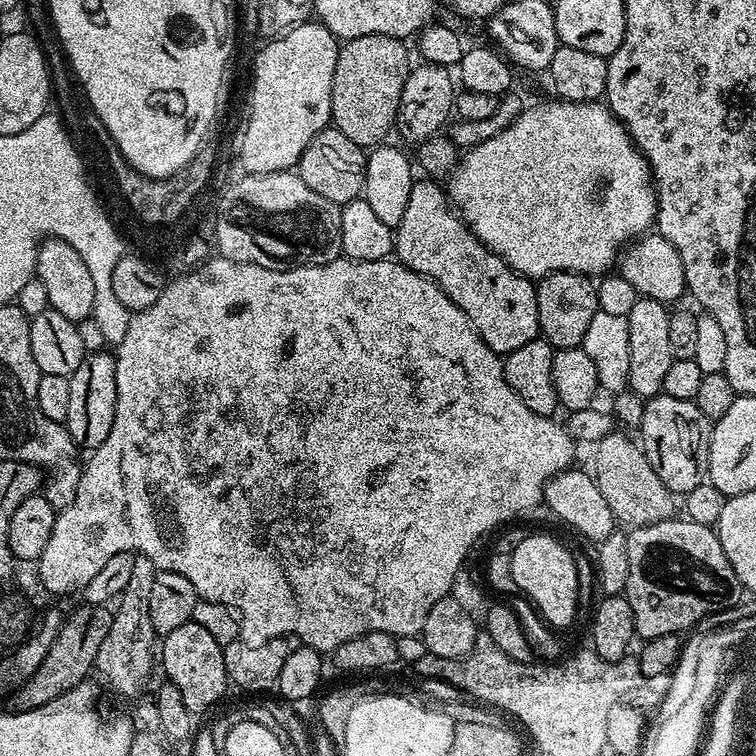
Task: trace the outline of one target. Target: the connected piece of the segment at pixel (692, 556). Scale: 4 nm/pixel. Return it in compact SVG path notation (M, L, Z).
M673 518L656 525L633 527L627 537L630 578L626 578L624 592L634 610L637 637L649 640L662 634L684 634L688 632L687 628L695 629L699 620L707 621L717 612L726 611L741 603L742 589L738 574L734 574L734 566L730 566L730 558L726 558L722 542L709 525L687 518Z

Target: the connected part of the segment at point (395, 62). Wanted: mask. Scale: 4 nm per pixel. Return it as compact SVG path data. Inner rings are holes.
M366 34L362 38L346 40L340 44L340 53L334 62L332 83L331 123L350 142L371 150L393 131L399 114L399 99L410 71L408 48L403 39L382 34Z

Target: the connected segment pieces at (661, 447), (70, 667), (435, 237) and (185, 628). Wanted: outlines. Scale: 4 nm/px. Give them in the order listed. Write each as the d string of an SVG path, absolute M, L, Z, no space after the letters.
M663 394L645 399L638 440L650 466L673 494L689 492L694 486L705 483L712 426L713 421L698 410L695 400L670 398Z
M80 606L80 609L73 614L72 617L65 619L60 625L60 632L54 638L54 642L46 658L42 662L42 666L38 666L35 674L29 678L24 684L15 689L11 707L18 712L25 712L27 708L37 708L38 706L46 706L46 702L54 702L54 698L58 698L62 694L66 694L70 690L74 690L80 684L85 683L89 679L88 675L93 675L96 667L96 659L98 658L98 649L101 648L106 634L110 634L110 626L112 625L112 612L104 606Z
M421 178L413 183L410 190L410 202L406 202L406 214L402 214L402 222L394 225L394 256L399 263L405 264L410 270L414 270L418 274L428 277L434 283L440 286L445 294L452 297L452 301L460 307L466 314L466 318L470 318L470 322L474 326L474 330L482 338L482 342L486 342L486 346L490 346L490 350L497 354L507 354L518 350L518 346L526 346L526 342L537 339L540 336L540 323L538 322L538 302L536 301L536 284L527 276L520 273L508 265L498 254L494 254L484 243L482 243L468 225L460 219L459 215L450 207L450 201L447 191L435 179Z
M191 622L178 626L178 630L170 630L170 634L163 637L158 648L159 659L160 656L164 659L167 683L178 686L186 706L199 714L206 713L211 704L218 703L224 687L229 687L223 654L222 645L214 642L214 637L203 626Z

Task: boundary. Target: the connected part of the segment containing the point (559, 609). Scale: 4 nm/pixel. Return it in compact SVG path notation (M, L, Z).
M526 534L518 546L514 546L511 552L510 565L513 570L514 580L517 582L519 591L523 593L537 612L547 621L553 629L568 628L577 623L576 610L579 608L578 594L578 570L575 566L576 556L560 540L552 536L532 536Z

